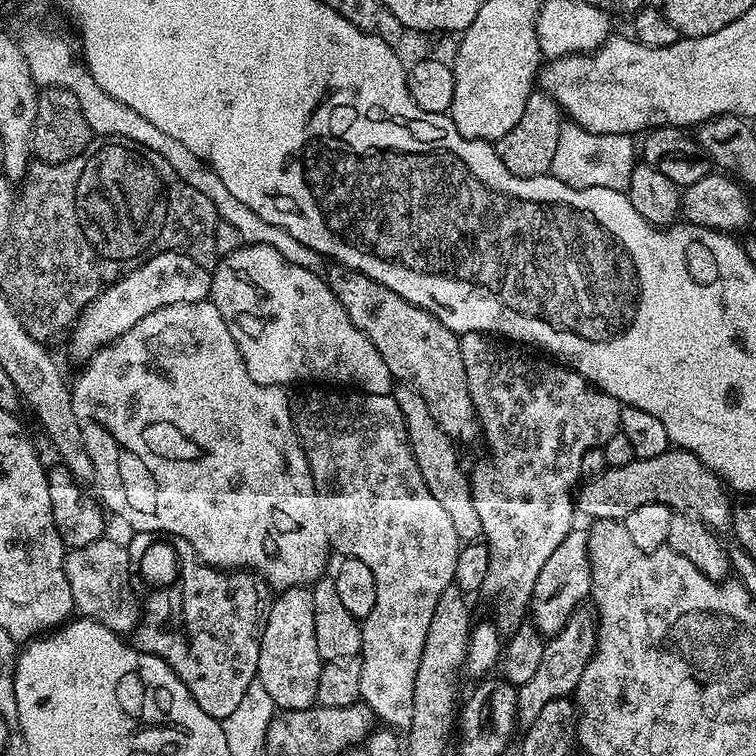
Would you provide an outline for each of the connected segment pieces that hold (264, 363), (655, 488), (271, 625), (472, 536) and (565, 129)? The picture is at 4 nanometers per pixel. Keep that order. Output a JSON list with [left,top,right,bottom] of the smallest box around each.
[[210,244,394,396],[574,450,733,530],[258,587,322,709],[394,387,484,541],[551,122,638,192]]

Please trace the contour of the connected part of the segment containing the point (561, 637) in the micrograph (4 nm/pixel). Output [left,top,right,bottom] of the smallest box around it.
[516,606,598,729]

